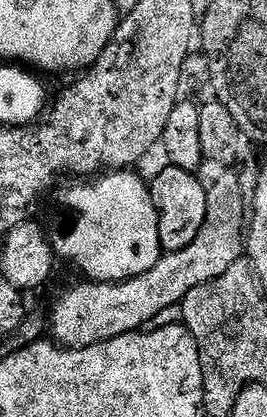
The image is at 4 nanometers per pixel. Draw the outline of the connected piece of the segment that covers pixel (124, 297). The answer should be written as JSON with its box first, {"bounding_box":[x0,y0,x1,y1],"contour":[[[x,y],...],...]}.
{"bounding_box":[49,171,245,349],"contour":[[[223,171],[207,190],[205,223],[197,231],[197,239],[181,251],[163,253],[159,262],[149,271],[124,281],[89,281],[67,289],[55,301],[49,317],[49,333],[58,344],[69,349],[84,349],[109,339],[117,339],[126,333],[142,330],[153,315],[165,311],[165,307],[180,304],[193,287],[209,283],[245,253],[245,201],[239,194],[239,181],[231,171]]]}

